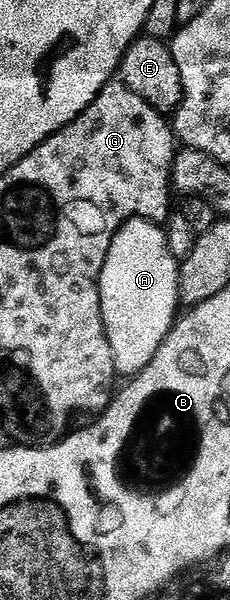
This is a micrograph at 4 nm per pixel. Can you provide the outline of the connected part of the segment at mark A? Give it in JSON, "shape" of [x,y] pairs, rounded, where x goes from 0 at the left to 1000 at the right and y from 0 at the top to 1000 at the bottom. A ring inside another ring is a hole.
{"shape":[[[548,367],[526,377],[526,383],[509,383],[491,403],[474,403],[474,423],[457,423],[457,443],[439,450],[439,463],[430,465],[430,488],[439,490],[439,523],[457,537],[457,557],[474,563],[474,583],[491,583],[491,610],[522,628],[583,630],[604,625],[613,617],[630,617],[630,610],[648,610],[648,603],[665,603],[683,583],[709,575],[748,547],[761,545],[765,532],[787,520],[778,442],[783,435],[765,433],[761,425],[735,417],[722,385],[696,375],[670,373],[661,367]]]}

